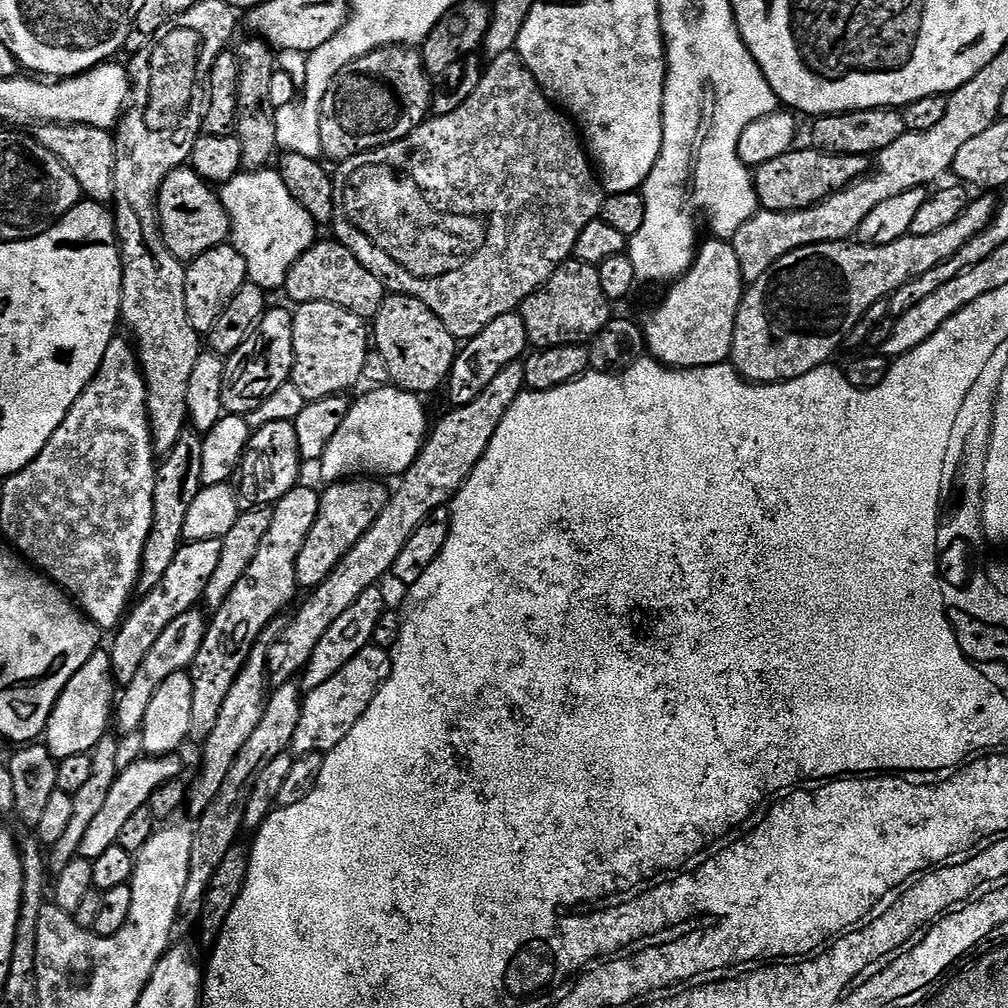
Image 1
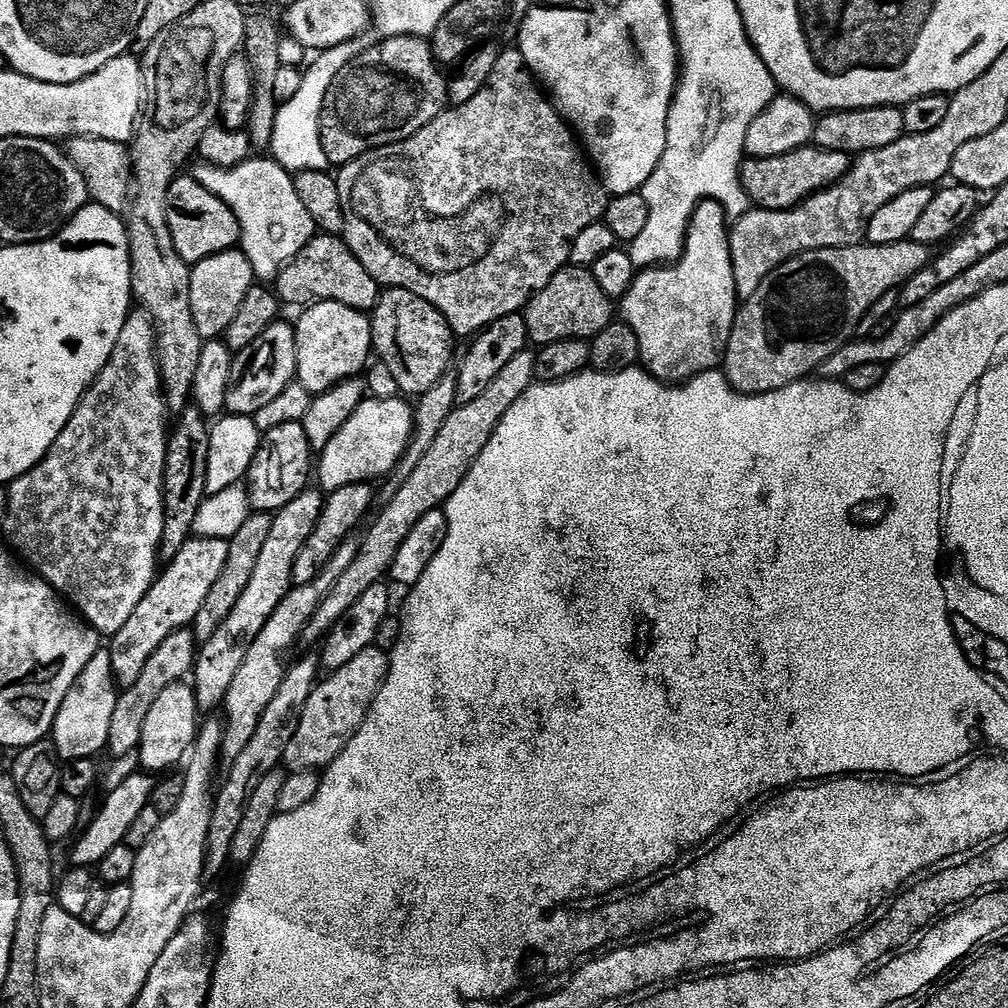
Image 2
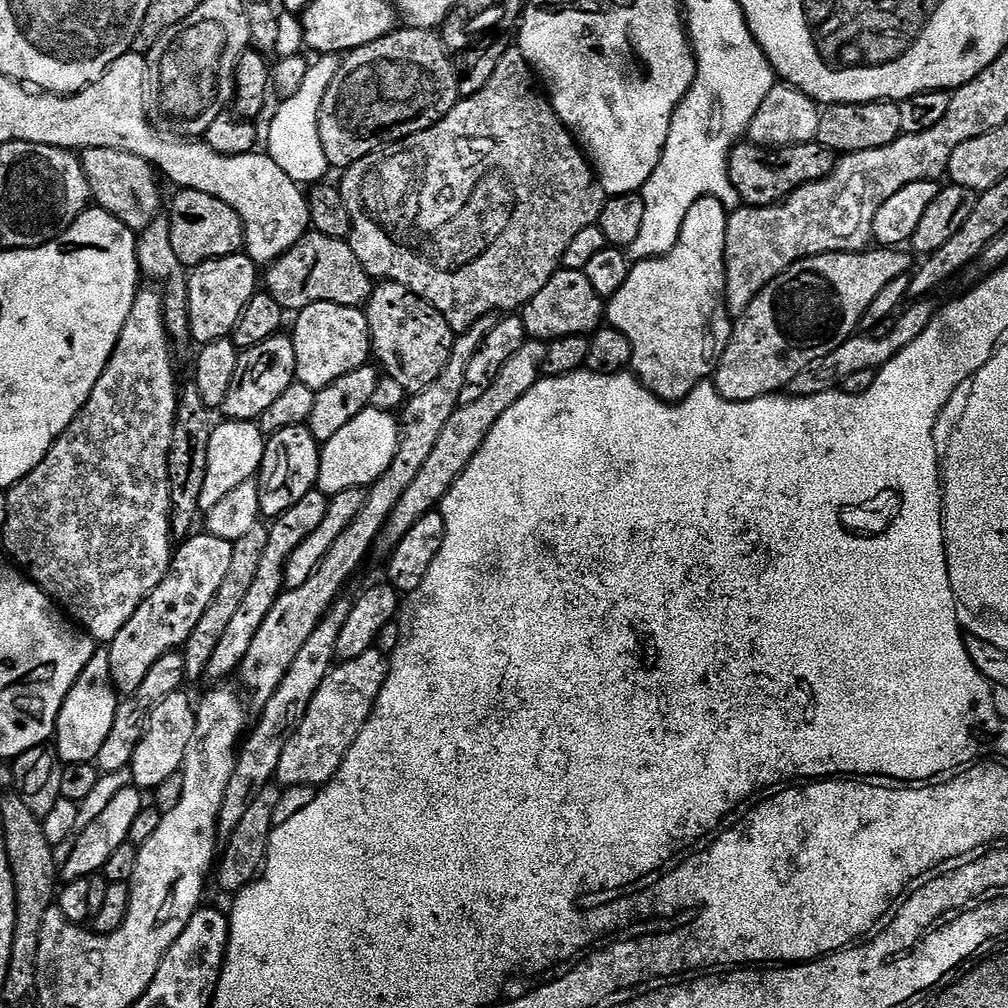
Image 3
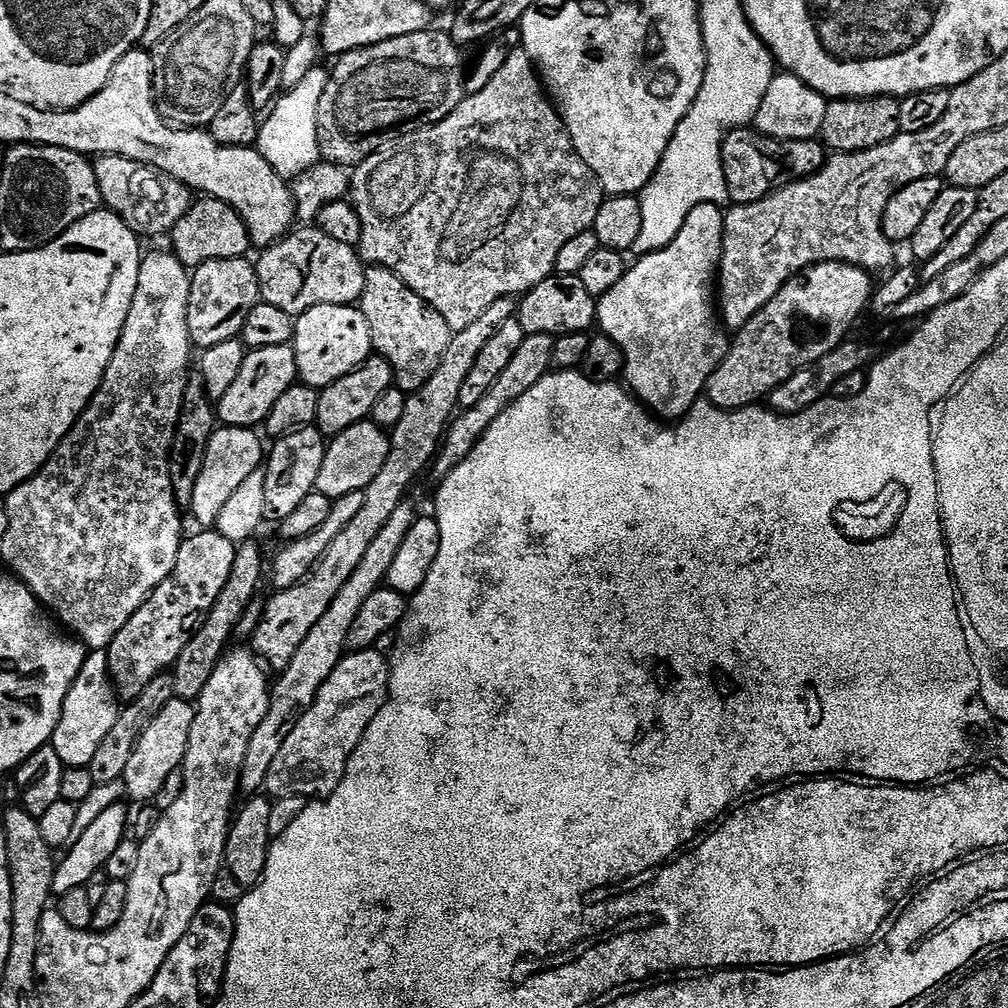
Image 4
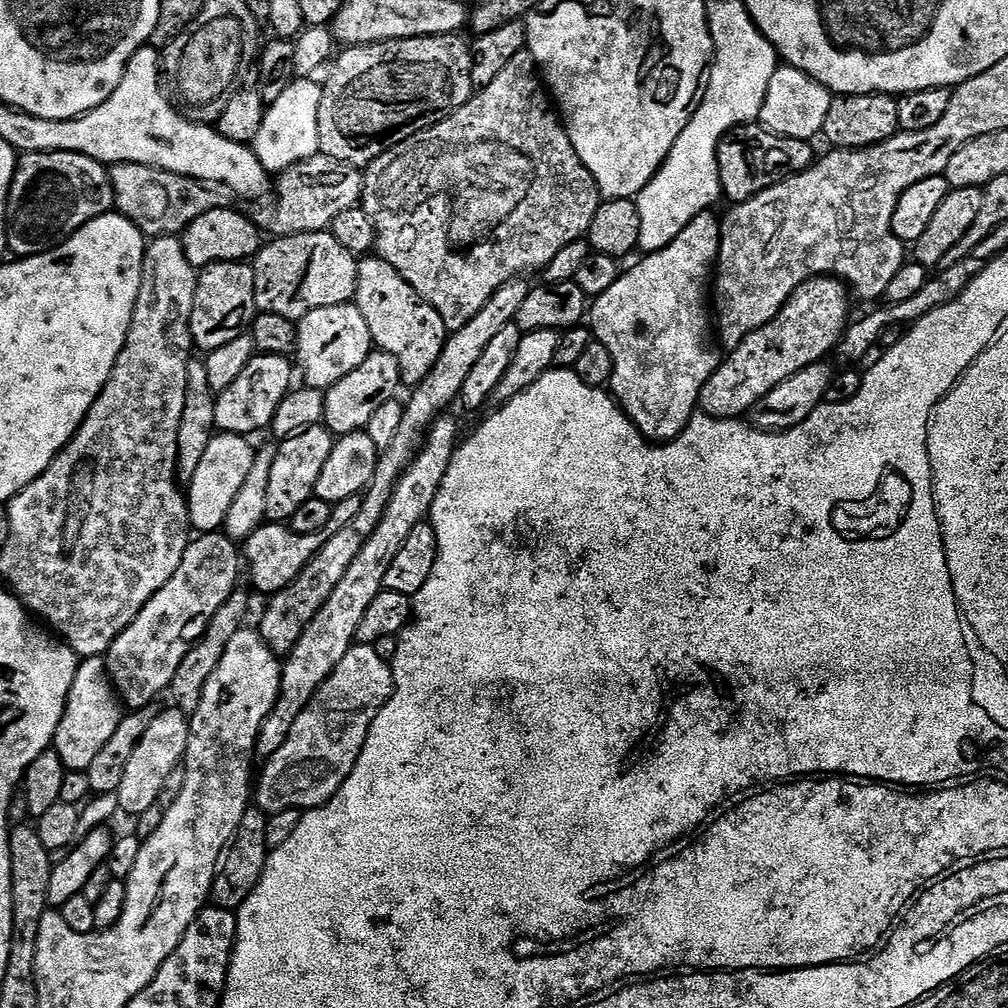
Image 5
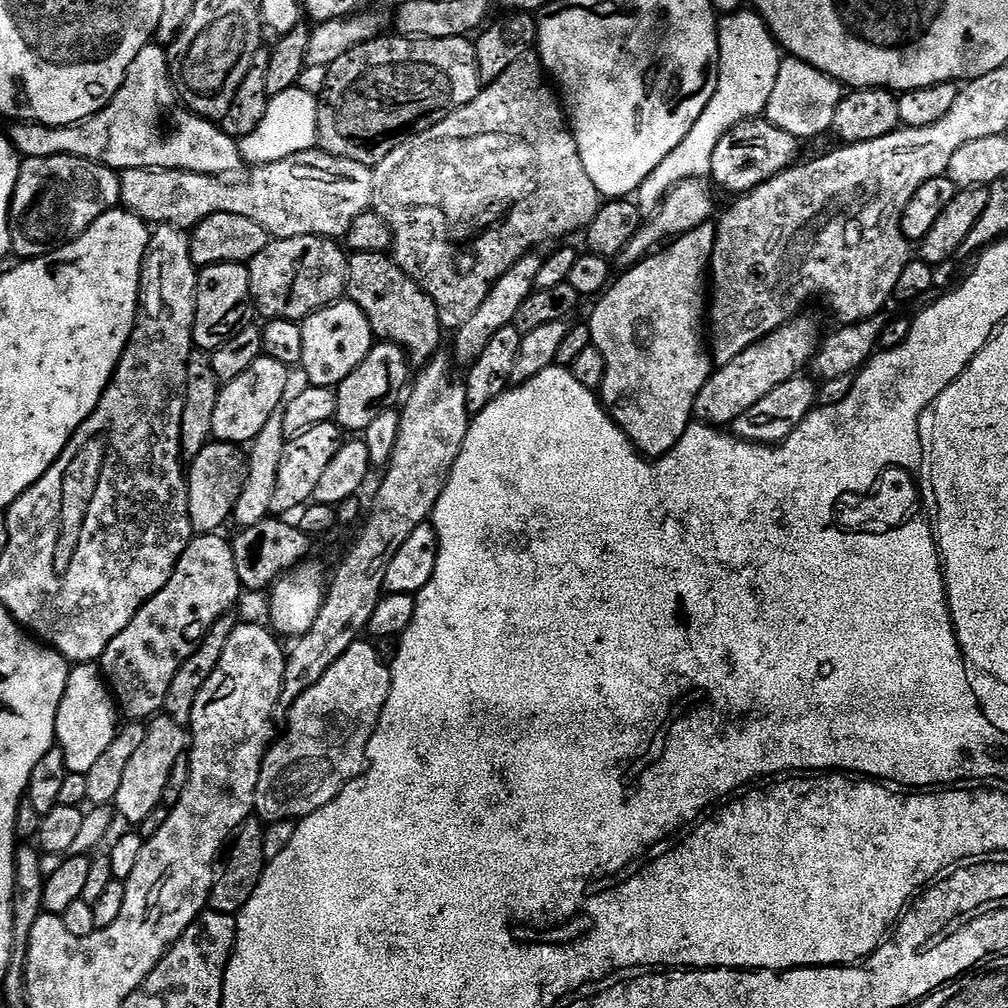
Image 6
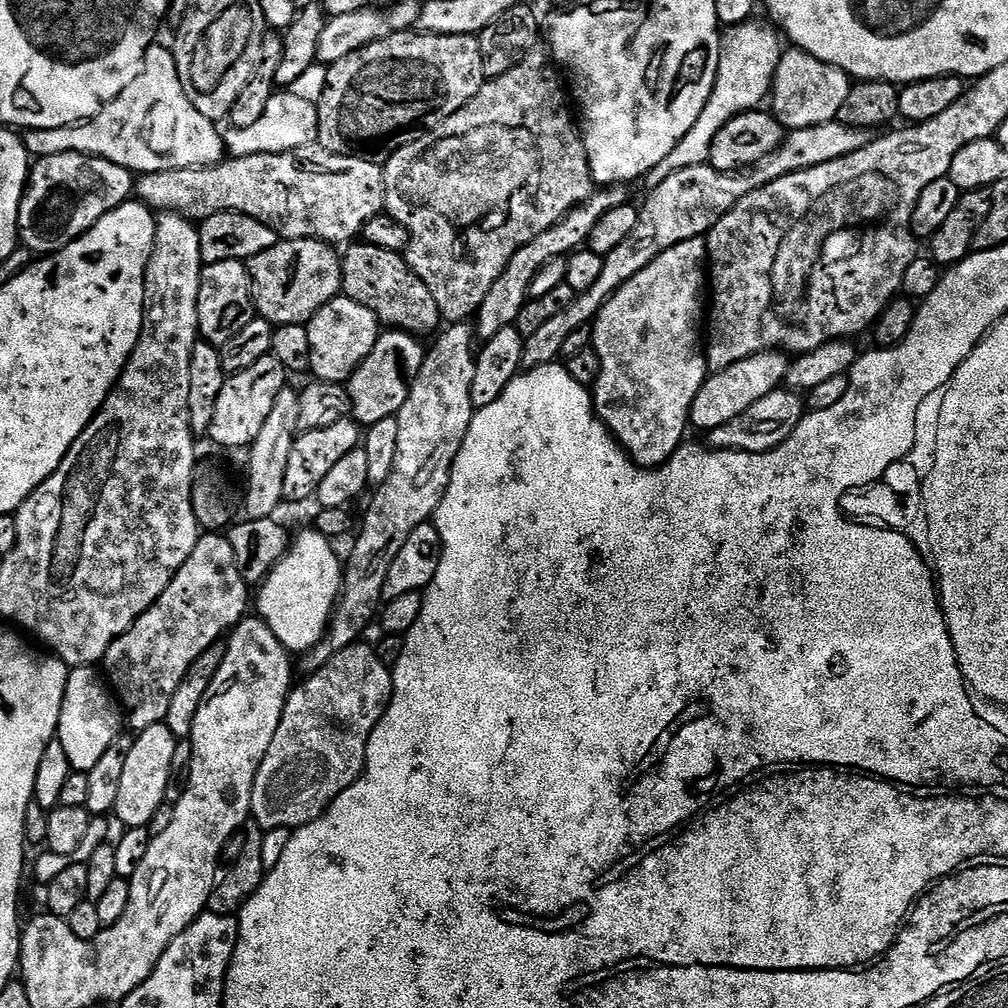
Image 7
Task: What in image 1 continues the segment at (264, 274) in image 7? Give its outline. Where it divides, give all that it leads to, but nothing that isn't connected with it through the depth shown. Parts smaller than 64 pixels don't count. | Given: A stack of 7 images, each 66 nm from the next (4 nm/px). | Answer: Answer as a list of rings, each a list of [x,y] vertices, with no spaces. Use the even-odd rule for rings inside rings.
[[[332,238],[323,240],[307,248],[302,258],[294,262],[283,291],[288,292],[293,305],[330,302],[334,306],[342,306],[342,310],[350,310],[350,314],[358,314],[358,318],[366,322],[371,321],[378,314],[386,295],[383,282],[371,272],[373,269],[369,265],[358,262],[345,244]]]

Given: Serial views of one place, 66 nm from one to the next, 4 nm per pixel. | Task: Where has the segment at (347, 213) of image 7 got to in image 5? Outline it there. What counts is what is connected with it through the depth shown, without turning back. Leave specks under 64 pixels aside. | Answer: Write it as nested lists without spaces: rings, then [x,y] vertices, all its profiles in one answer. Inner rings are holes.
[[[317,154],[290,166],[279,173],[274,184],[276,208],[264,212],[263,227],[272,231],[273,237],[297,236],[307,232],[322,232],[331,229],[332,223],[344,210],[350,210],[361,203],[364,195],[364,174],[361,169]],[[114,164],[111,165],[110,175],[112,177],[112,198],[115,211],[121,216],[132,220],[134,226],[138,226],[145,237],[155,238],[158,236],[174,236],[183,233],[185,228],[198,218],[198,214],[206,214],[206,210],[217,207],[218,200],[209,185],[190,178],[179,176],[173,172],[167,172],[161,168],[151,168],[141,164]]]

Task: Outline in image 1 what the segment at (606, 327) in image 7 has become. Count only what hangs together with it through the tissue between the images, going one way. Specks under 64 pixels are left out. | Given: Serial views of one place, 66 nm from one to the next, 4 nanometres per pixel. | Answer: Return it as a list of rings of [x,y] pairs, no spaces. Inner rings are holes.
[[[708,238],[708,241],[699,245],[696,253],[695,260],[692,261],[691,268],[675,281],[667,289],[668,293],[664,296],[664,301],[653,310],[648,316],[648,321],[643,321],[642,327],[644,330],[644,342],[647,351],[650,353],[651,359],[658,360],[660,363],[665,364],[667,368],[705,368],[706,366],[714,366],[715,364],[723,364],[731,357],[732,343],[734,342],[734,322],[736,321],[736,315],[740,309],[740,300],[744,297],[746,291],[746,281],[744,275],[740,272],[738,266],[738,254],[734,254],[731,243],[727,240],[718,240],[715,238]]]

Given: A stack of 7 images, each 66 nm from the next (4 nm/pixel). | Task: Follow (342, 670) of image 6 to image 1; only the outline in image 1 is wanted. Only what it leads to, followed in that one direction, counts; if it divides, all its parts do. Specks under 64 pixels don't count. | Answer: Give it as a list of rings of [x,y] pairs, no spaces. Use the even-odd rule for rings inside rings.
[[[369,646],[358,650],[334,678],[322,682],[318,690],[307,693],[300,705],[300,717],[298,718],[298,730],[294,730],[291,751],[297,757],[314,755],[316,753],[327,754],[354,730],[354,722],[366,714],[370,702],[374,702],[374,694],[388,680],[392,669],[392,657],[389,649]]]

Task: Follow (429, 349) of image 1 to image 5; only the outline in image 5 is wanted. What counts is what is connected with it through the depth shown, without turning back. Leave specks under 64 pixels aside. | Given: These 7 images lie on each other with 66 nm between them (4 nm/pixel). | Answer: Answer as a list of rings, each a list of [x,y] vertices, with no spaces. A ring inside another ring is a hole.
[[[375,254],[363,257],[358,263],[354,303],[362,318],[366,318],[373,345],[397,360],[401,385],[420,384],[422,378],[434,370],[438,358],[442,358],[442,350],[450,335],[446,322],[442,322],[442,314],[438,314],[438,310],[434,310],[434,306],[430,306],[414,286],[410,286],[410,282],[403,280],[390,262]]]

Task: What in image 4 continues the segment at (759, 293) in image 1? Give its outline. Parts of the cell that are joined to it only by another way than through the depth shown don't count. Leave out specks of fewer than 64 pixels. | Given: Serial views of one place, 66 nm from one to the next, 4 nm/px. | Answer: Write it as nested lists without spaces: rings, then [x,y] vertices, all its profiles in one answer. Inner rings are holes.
[[[822,262],[799,272],[794,278],[787,280],[766,302],[766,306],[746,326],[742,326],[731,341],[728,357],[718,365],[714,374],[708,379],[706,399],[708,403],[719,408],[751,408],[759,405],[763,398],[771,397],[772,391],[786,378],[790,378],[798,370],[818,362],[826,354],[834,351],[839,344],[849,339],[848,331],[856,324],[856,319],[865,311],[869,311],[874,295],[874,276],[865,268],[842,262]]]

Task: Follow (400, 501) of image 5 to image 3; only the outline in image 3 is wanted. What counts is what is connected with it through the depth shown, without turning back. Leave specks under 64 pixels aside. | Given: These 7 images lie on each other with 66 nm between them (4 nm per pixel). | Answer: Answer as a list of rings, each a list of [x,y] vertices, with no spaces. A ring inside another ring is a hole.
[[[337,599],[330,611],[318,622],[314,634],[310,634],[309,640],[302,645],[302,650],[298,650],[298,658],[294,658],[294,666],[290,666],[290,674],[286,674],[278,690],[274,690],[274,698],[270,698],[270,702],[262,705],[261,712],[264,713],[261,714],[256,729],[253,732],[251,729],[241,743],[234,774],[230,774],[230,786],[226,786],[226,796],[222,798],[222,808],[218,814],[220,823],[218,832],[221,837],[227,838],[234,830],[234,826],[242,822],[252,797],[262,791],[267,784],[273,783],[278,770],[278,758],[282,758],[285,739],[296,732],[296,727],[302,722],[318,686],[322,686],[322,682],[332,671],[334,661],[337,659],[338,634],[352,609],[352,600],[344,599]]]

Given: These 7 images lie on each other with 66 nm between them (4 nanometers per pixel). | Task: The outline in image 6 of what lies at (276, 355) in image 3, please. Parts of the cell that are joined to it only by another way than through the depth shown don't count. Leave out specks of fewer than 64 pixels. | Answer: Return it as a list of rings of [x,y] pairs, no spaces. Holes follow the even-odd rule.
[[[262,355],[238,378],[227,381],[220,389],[218,410],[214,410],[213,437],[222,443],[237,446],[251,445],[262,434],[262,426],[281,411],[288,392],[289,365],[274,362],[274,358]]]

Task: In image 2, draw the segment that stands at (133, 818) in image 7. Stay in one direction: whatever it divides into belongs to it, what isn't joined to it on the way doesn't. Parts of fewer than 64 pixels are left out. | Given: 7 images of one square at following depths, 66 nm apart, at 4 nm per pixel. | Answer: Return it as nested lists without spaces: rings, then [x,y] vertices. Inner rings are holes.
[[[181,682],[166,686],[166,690],[158,694],[154,706],[150,706],[150,714],[146,714],[146,726],[142,726],[142,738],[138,749],[139,767],[148,774],[164,774],[175,769],[172,767],[176,763],[179,765],[187,757],[188,747],[194,742],[201,716],[191,683]]]

